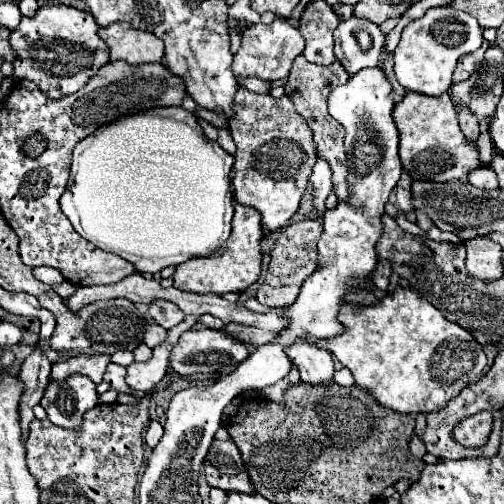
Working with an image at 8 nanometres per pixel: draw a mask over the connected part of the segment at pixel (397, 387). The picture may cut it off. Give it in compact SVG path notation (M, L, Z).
M396 288L394 294L382 298L374 306L344 306L340 310L340 322L346 326L346 332L324 340L316 340L320 348L332 352L342 366L350 368L356 386L370 390L374 400L388 410L400 414L428 414L432 410L440 410L452 398L456 398L462 388L476 384L486 370L486 354L474 336L468 334L462 326L446 320L438 308L434 308L428 300L424 300L418 292L410 288Z

